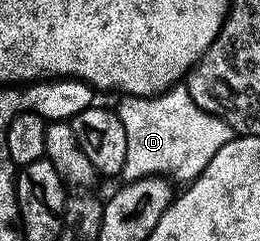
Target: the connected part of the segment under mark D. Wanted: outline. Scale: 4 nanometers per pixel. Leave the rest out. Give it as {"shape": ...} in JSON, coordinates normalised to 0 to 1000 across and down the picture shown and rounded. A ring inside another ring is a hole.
{"shape":[[[669,357],[604,398],[469,394],[454,415],[442,461],[488,552],[488,672],[473,672],[465,730],[496,755],[608,722],[738,755],[796,672],[904,573],[892,523],[854,481],[769,448],[712,357]]]}

